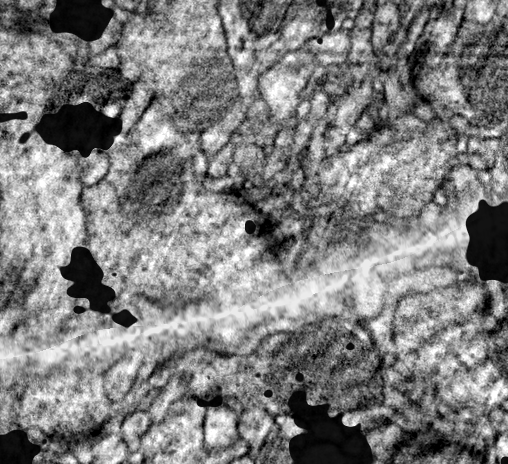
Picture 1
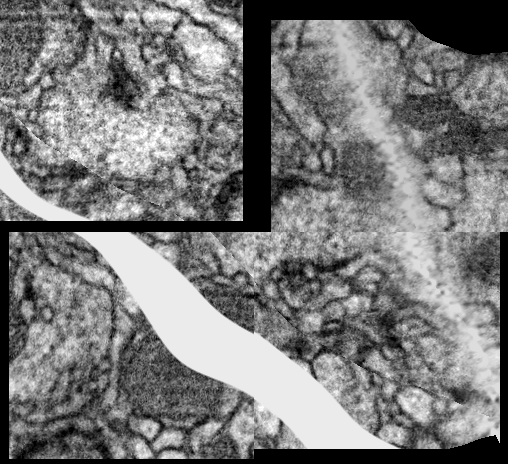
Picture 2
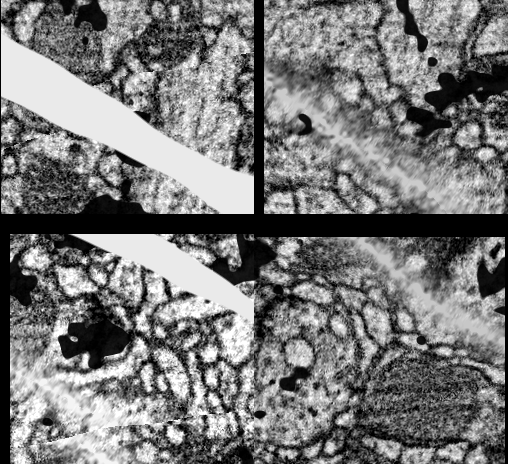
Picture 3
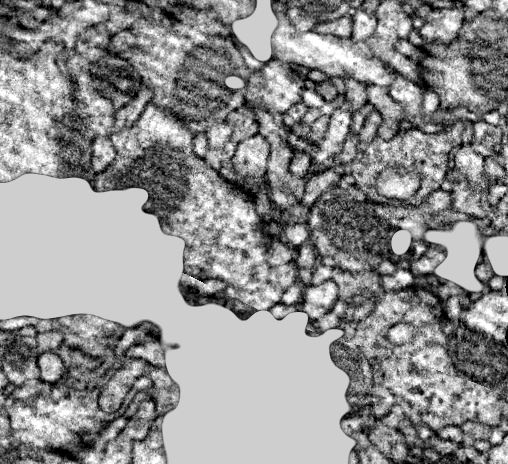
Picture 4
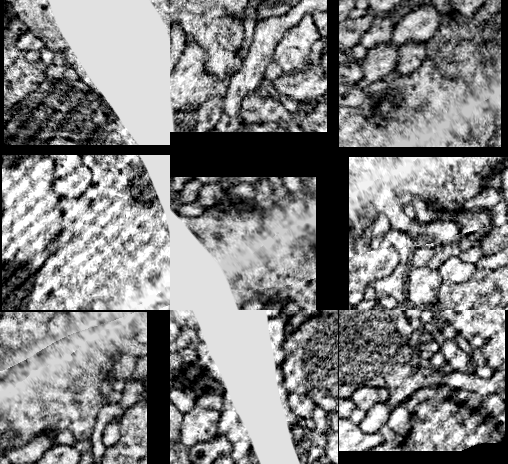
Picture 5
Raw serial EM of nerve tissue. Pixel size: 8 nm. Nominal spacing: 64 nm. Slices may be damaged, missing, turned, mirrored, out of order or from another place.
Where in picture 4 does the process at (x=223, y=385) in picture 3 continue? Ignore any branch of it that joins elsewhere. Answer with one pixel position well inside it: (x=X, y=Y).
(x=292, y=118)

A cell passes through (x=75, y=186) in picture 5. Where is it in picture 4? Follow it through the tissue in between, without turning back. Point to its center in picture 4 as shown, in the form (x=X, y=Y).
(x=104, y=153)

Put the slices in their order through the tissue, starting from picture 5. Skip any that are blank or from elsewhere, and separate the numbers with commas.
5, 2, 1, 3, 4

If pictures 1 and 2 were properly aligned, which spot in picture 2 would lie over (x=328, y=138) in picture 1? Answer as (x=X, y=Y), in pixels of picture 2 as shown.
(x=167, y=105)

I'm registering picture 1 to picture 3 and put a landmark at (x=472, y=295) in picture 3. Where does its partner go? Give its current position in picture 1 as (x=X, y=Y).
(x=230, y=252)

